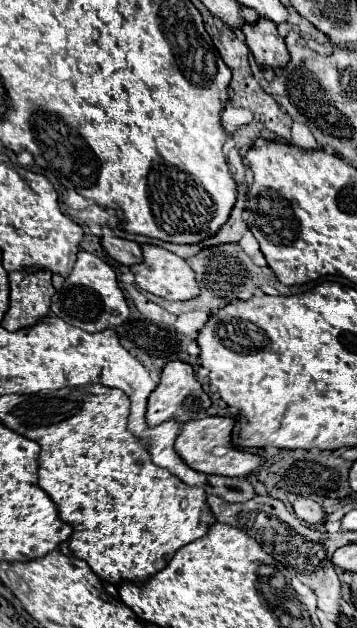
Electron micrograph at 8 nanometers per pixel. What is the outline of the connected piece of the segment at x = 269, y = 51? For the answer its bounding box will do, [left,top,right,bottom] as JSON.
[242,18,290,70]

